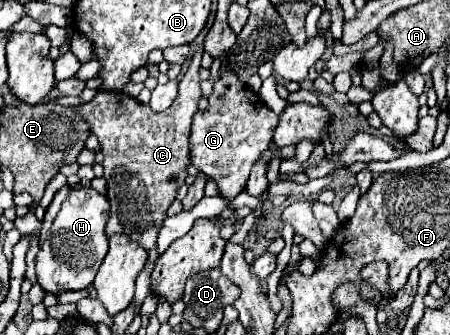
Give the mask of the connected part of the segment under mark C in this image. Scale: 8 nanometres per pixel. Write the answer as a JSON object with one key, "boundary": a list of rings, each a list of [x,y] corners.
{"boundary":[[[202,47],[196,49],[188,71],[180,79],[180,91],[176,97],[176,103],[164,113],[154,113],[148,104],[142,104],[138,99],[126,95],[126,93],[108,93],[108,91],[98,91],[96,97],[90,103],[76,105],[72,109],[80,111],[78,115],[90,125],[90,131],[100,139],[100,147],[104,153],[104,177],[108,181],[108,201],[110,201],[110,219],[106,223],[106,235],[114,233],[124,233],[132,243],[142,245],[146,251],[156,247],[156,237],[158,231],[166,219],[166,211],[176,199],[176,189],[184,183],[186,179],[186,165],[188,161],[188,137],[190,137],[190,123],[192,117],[198,111],[198,99],[200,99],[200,57],[202,57]]]}

